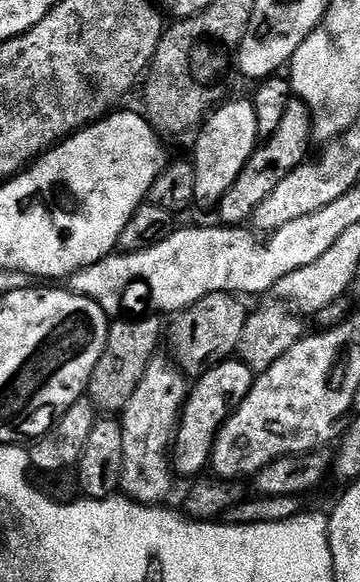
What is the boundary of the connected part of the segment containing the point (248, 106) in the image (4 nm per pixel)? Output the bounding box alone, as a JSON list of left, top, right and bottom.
[191,101,259,207]

